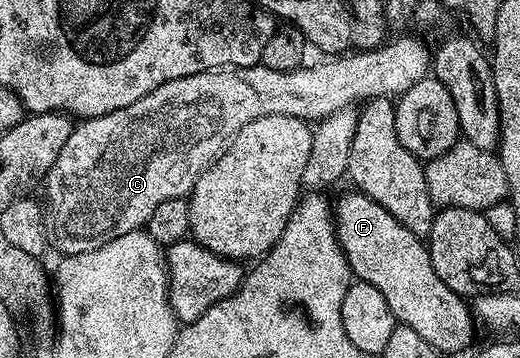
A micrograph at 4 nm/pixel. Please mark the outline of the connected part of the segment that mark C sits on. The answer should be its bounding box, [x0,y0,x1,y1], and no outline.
[44,36,432,256]

